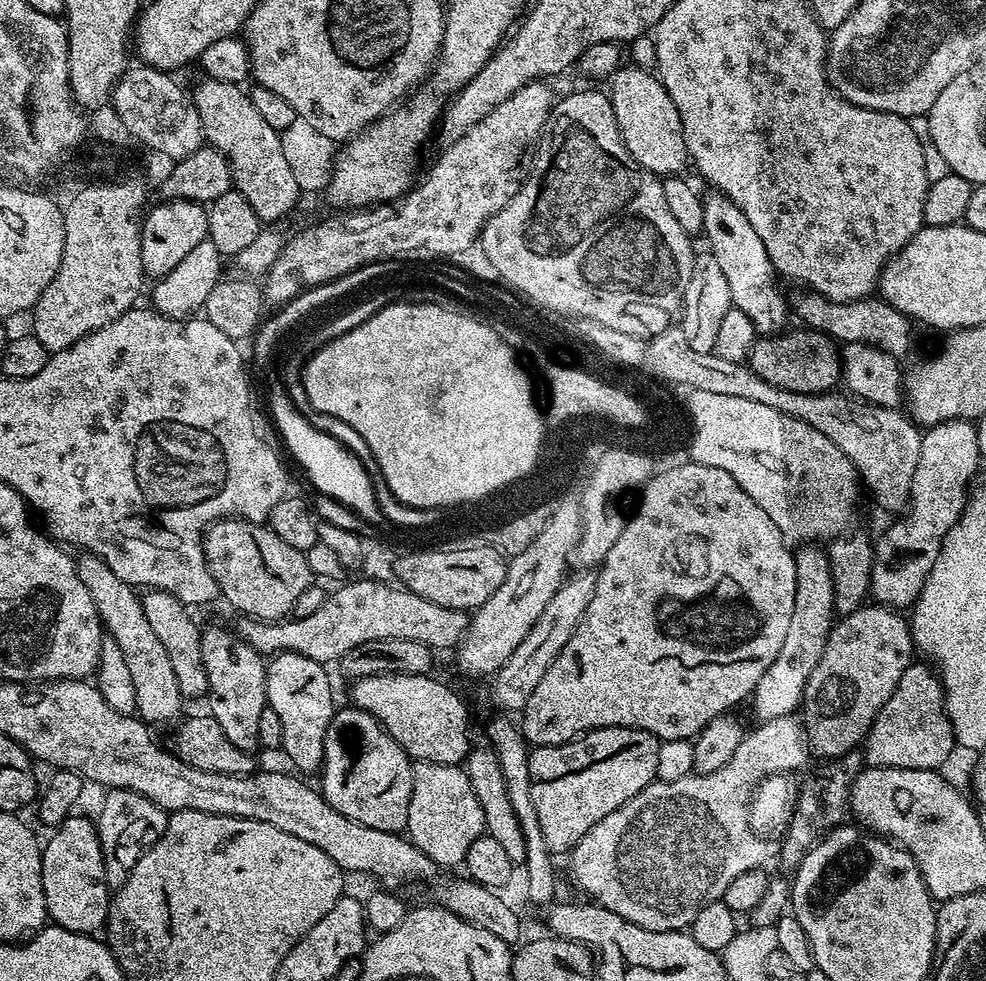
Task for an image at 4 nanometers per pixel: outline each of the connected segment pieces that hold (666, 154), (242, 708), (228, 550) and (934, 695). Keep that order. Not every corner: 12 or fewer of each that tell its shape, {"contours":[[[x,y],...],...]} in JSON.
{"contours":[[[610,77],[626,150],[667,178],[689,167],[678,106],[660,77]],[[205,627],[207,711],[238,750],[260,748],[265,657]],[[216,521],[204,557],[222,600],[285,619],[314,584],[264,524]],[[914,662],[862,741],[869,768],[957,751],[935,667]]]}

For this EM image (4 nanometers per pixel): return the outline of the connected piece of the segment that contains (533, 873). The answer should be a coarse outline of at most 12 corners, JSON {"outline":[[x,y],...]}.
{"outline":[[507,715],[488,724],[492,753],[526,838],[524,888],[557,899],[553,853],[530,798],[530,745]]}

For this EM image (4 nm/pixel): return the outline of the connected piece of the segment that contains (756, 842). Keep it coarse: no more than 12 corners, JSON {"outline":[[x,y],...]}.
{"outline":[[795,715],[656,780],[570,853],[585,897],[678,932],[780,847]]}

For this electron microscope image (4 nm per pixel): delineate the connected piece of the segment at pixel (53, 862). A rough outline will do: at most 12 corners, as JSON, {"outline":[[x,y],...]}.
{"outline":[[70,815],[40,854],[48,920],[99,933],[110,903],[101,833]]}

